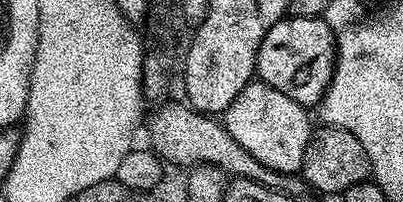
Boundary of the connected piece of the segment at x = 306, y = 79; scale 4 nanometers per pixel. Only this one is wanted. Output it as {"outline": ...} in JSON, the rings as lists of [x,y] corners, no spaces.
{"outline":[[[284,17],[279,20],[259,46],[255,69],[258,78],[268,83],[277,93],[285,93],[303,107],[314,108],[323,102],[323,94],[331,86],[335,72],[336,32],[331,32],[328,20],[323,17]]]}

